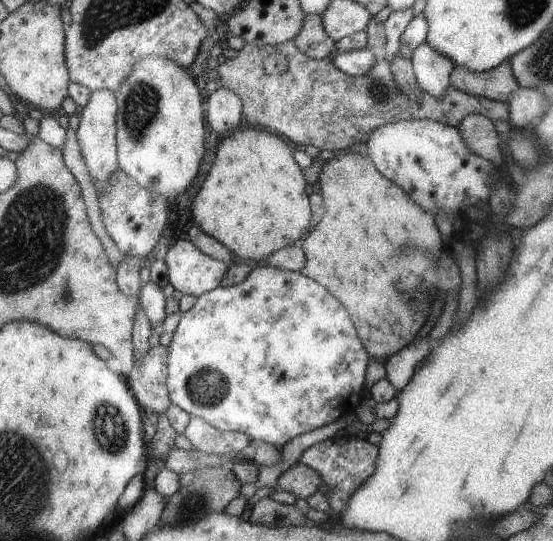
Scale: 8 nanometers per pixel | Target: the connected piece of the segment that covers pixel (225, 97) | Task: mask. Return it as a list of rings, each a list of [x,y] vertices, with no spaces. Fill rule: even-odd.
[[[219,87],[210,93],[207,101],[207,121],[216,133],[228,133],[240,125],[243,101],[230,88]]]

